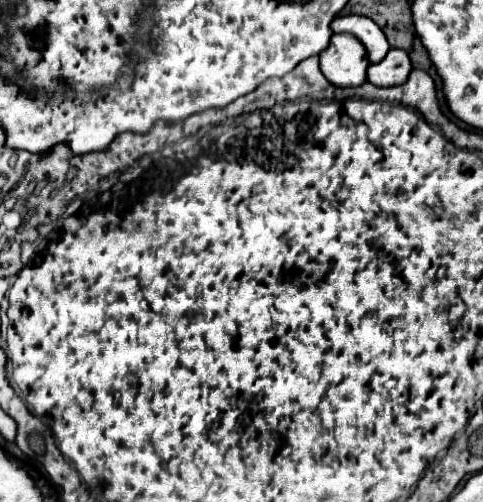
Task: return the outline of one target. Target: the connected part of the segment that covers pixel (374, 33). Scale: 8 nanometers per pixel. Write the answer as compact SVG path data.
M337 16L331 22L331 30L333 32L349 32L353 36L357 36L363 46L367 48L367 56L369 60L375 64L379 60L383 60L383 56L387 56L389 52L389 42L385 38L385 34L381 32L381 28L367 16Z

